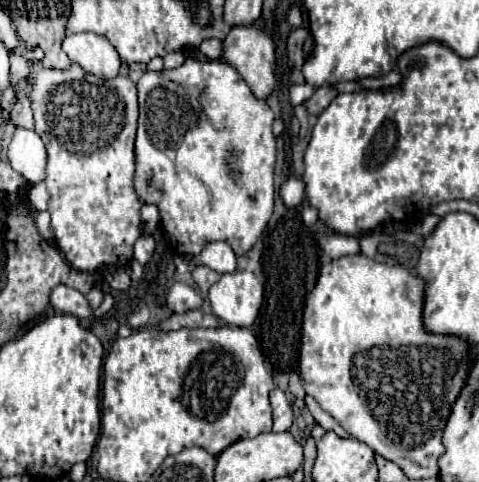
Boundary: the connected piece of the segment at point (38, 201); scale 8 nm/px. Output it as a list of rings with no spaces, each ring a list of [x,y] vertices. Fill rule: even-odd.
[[[39,182],[39,184],[31,184],[29,190],[27,190],[27,198],[29,202],[37,208],[37,212],[41,210],[47,210],[47,202],[49,202],[49,194],[45,190],[45,182]]]

